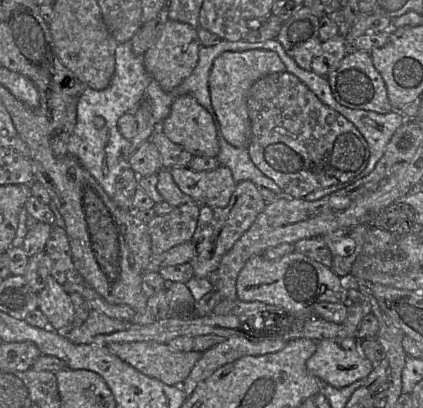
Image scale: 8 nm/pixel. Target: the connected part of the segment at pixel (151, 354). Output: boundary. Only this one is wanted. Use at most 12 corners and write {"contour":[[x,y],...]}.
{"contour":[[153,341],[106,347],[139,372],[179,387],[202,355]]}

